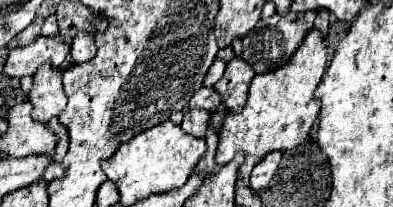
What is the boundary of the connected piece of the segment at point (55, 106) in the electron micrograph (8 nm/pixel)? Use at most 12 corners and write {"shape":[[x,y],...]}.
{"shape":[[60,68],[34,74],[32,118],[48,122],[66,106]]}

